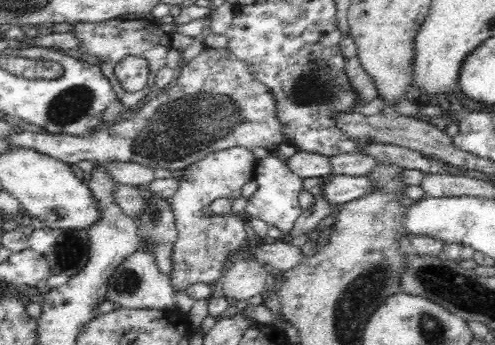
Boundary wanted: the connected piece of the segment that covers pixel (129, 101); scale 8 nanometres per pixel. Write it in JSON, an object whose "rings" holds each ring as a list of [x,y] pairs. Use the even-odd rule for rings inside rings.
{"rings":[[[126,16],[117,19],[107,19],[107,21],[99,23],[73,23],[70,33],[82,42],[77,50],[97,56],[101,60],[101,64],[98,66],[101,66],[103,74],[110,79],[115,95],[123,103],[125,110],[135,107],[135,103],[139,103],[140,99],[145,99],[154,90],[156,73],[160,67],[166,66],[167,54],[173,49],[171,35],[166,32],[165,27],[150,17],[144,16]],[[128,56],[141,57],[147,60],[147,66],[149,66],[148,82],[143,89],[136,92],[123,89],[123,86],[115,77],[115,66]]]}

